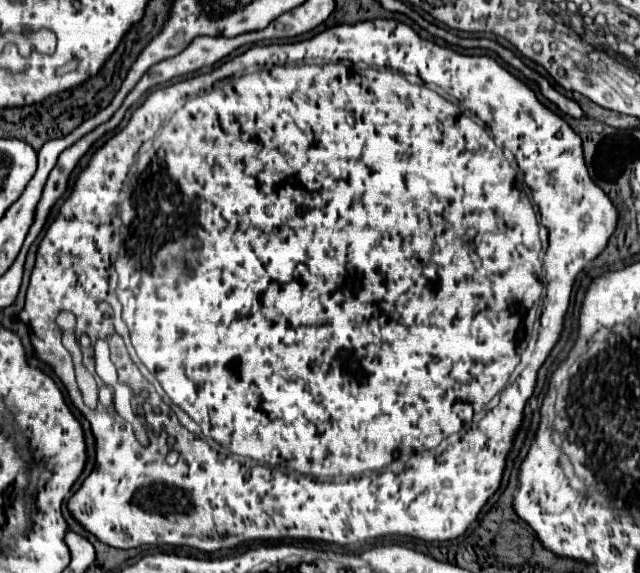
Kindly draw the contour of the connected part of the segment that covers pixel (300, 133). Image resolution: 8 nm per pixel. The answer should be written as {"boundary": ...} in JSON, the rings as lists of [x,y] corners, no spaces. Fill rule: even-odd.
{"boundary":[[[378,18],[378,20],[368,20],[368,22],[358,22],[358,24],[352,24],[352,26],[350,26],[350,24],[338,24],[338,26],[334,26],[334,28],[328,28],[328,30],[324,30],[324,32],[320,32],[320,34],[318,34],[318,36],[314,36],[314,38],[310,38],[310,40],[300,40],[300,42],[292,42],[292,44],[270,44],[270,46],[252,46],[252,48],[250,48],[250,50],[248,50],[248,52],[244,52],[244,54],[242,54],[242,56],[236,56],[236,58],[234,58],[234,60],[228,60],[228,62],[226,62],[226,64],[222,64],[222,66],[220,66],[220,68],[218,68],[218,70],[214,70],[214,72],[210,72],[210,74],[204,74],[204,76],[196,76],[196,77],[194,77],[194,78],[190,78],[190,79],[187,79],[187,80],[182,80],[182,82],[176,82],[176,84],[172,84],[172,85],[171,85],[171,86],[166,86],[166,88],[160,88],[160,90],[154,90],[154,92],[152,92],[152,94],[150,94],[150,96],[148,96],[148,98],[146,98],[146,102],[144,102],[144,104],[142,104],[142,106],[140,106],[140,108],[136,108],[136,110],[134,110],[134,112],[132,112],[132,116],[130,116],[130,120],[132,120],[132,122],[128,122],[128,126],[126,126],[126,128],[124,128],[124,130],[120,130],[120,132],[118,132],[118,134],[114,134],[114,136],[112,136],[112,138],[108,138],[108,140],[106,140],[106,144],[104,144],[104,146],[102,146],[102,148],[98,148],[98,150],[96,150],[96,152],[94,152],[94,154],[92,154],[92,158],[90,158],[90,162],[88,162],[88,166],[86,166],[86,168],[84,168],[84,170],[82,170],[82,172],[80,172],[80,174],[78,174],[78,178],[76,178],[76,184],[74,184],[74,188],[72,188],[72,192],[70,192],[70,196],[68,196],[68,198],[66,198],[66,200],[64,200],[64,204],[62,204],[62,206],[60,206],[60,212],[58,212],[58,216],[56,216],[56,220],[54,220],[54,222],[52,222],[52,224],[50,224],[50,226],[48,226],[48,230],[46,230],[46,234],[44,234],[44,238],[42,238],[42,242],[40,242],[40,246],[38,246],[38,252],[36,252],[36,264],[34,264],[34,270],[32,270],[32,278],[30,278],[30,286],[28,286],[28,292],[26,292],[26,306],[24,306],[24,310],[22,310],[22,314],[20,314],[20,316],[22,316],[22,322],[24,322],[24,324],[26,324],[26,326],[28,326],[28,328],[30,328],[30,342],[32,342],[32,348],[34,348],[34,358],[36,358],[36,360],[42,360],[42,362],[46,362],[46,364],[48,364],[48,366],[50,366],[50,368],[52,368],[52,370],[54,370],[54,374],[56,374],[56,376],[58,376],[58,378],[60,378],[60,380],[62,380],[62,384],[64,384],[64,386],[66,386],[66,390],[68,390],[68,396],[70,396],[70,400],[72,400],[72,404],[74,404],[74,406],[76,406],[76,408],[78,408],[78,410],[80,410],[80,414],[82,414],[82,416],[84,416],[84,418],[86,418],[86,420],[88,420],[88,422],[90,422],[90,430],[92,430],[92,434],[94,434],[94,438],[96,438],[96,448],[94,448],[94,452],[96,452],[96,456],[94,456],[94,468],[92,468],[92,472],[90,472],[90,476],[88,476],[88,478],[86,478],[86,480],[84,480],[84,482],[82,482],[82,486],[80,486],[80,490],[78,490],[78,492],[74,492],[74,494],[72,494],[72,498],[70,498],[70,500],[68,500],[68,504],[66,504],[66,506],[68,506],[68,512],[70,512],[70,514],[72,514],[72,518],[74,518],[74,520],[76,520],[76,522],[78,522],[78,524],[80,524],[80,526],[82,526],[82,528],[84,528],[84,530],[86,530],[86,532],[90,532],[90,534],[94,534],[94,536],[96,536],[96,538],[98,538],[98,540],[100,540],[100,542],[104,542],[104,544],[108,544],[108,546],[112,546],[112,548],[122,548],[122,550],[128,550],[128,548],[138,548],[138,546],[142,546],[142,544],[156,544],[156,546],[162,546],[162,544],[172,544],[172,546],[192,546],[192,548],[198,548],[198,550],[204,550],[204,552],[214,552],[214,550],[222,550],[222,548],[234,548],[234,546],[238,546],[238,544],[242,544],[242,542],[248,542],[248,540],[280,540],[280,538],[312,538],[312,540],[326,540],[326,542],[334,542],[334,544],[340,544],[340,546],[348,546],[348,544],[354,544],[354,542],[362,542],[362,540],[368,540],[368,538],[378,538],[378,536],[388,536],[388,534],[402,534],[402,536],[412,536],[412,538],[420,538],[420,540],[428,540],[428,542],[434,542],[434,540],[452,540],[452,538],[458,538],[458,536],[462,536],[462,534],[464,534],[464,532],[466,532],[466,528],[468,528],[468,526],[470,526],[470,524],[472,524],[472,522],[474,522],[474,520],[476,520],[476,518],[478,518],[478,514],[480,514],[480,510],[482,510],[482,506],[484,506],[484,504],[486,504],[486,502],[488,502],[488,498],[490,498],[490,496],[492,496],[492,494],[494,494],[494,492],[496,492],[496,490],[498,490],[498,486],[500,486],[500,480],[502,480],[502,470],[504,470],[504,460],[506,460],[506,454],[508,454],[508,450],[510,450],[510,446],[512,446],[512,438],[514,438],[514,434],[516,434],[516,430],[518,430],[518,426],[520,426],[520,422],[522,422],[522,408],[524,408],[524,404],[526,404],[526,402],[528,402],[528,398],[530,398],[530,396],[532,396],[532,392],[534,392],[534,384],[536,384],[536,374],[538,374],[538,368],[540,368],[540,366],[542,366],[542,362],[544,362],[544,360],[546,360],[546,356],[548,356],[548,354],[550,354],[550,350],[552,350],[552,348],[554,348],[554,344],[556,344],[556,342],[558,342],[558,338],[560,338],[560,332],[562,332],[562,324],[564,324],[564,314],[566,314],[566,310],[568,310],[568,304],[570,304],[570,290],[572,290],[572,284],[574,284],[574,278],[576,278],[576,274],[578,274],[578,272],[580,272],[580,270],[582,270],[582,268],[584,268],[584,266],[586,266],[586,264],[588,264],[588,262],[590,262],[590,260],[594,260],[594,258],[596,258],[596,256],[598,256],[598,254],[600,254],[600,252],[602,252],[602,250],[604,250],[604,248],[606,248],[606,244],[608,244],[608,238],[610,238],[610,236],[612,236],[612,232],[614,232],[614,228],[616,228],[616,222],[618,222],[618,212],[616,212],[616,208],[614,208],[614,204],[612,204],[612,202],[610,202],[610,198],[608,198],[608,196],[606,196],[606,194],[604,194],[604,192],[602,192],[602,190],[600,190],[600,188],[598,188],[598,186],[596,186],[596,184],[594,184],[594,182],[592,182],[592,180],[590,180],[590,176],[588,176],[588,172],[586,172],[586,164],[584,164],[584,156],[582,156],[582,144],[580,144],[580,136],[576,136],[576,132],[572,132],[572,130],[570,130],[570,126],[568,126],[568,124],[566,124],[566,122],[564,122],[564,120],[562,120],[562,118],[560,118],[560,116],[556,116],[556,114],[554,114],[554,112],[550,112],[550,110],[548,110],[548,108],[544,108],[544,106],[542,106],[542,104],[540,104],[540,102],[538,102],[538,100],[536,100],[536,96],[534,96],[534,92],[532,92],[532,90],[530,90],[530,88],[528,88],[528,86],[526,86],[526,84],[524,84],[524,82],[520,82],[520,80],[518,80],[518,78],[514,78],[514,76],[512,76],[512,74],[510,74],[510,72],[508,72],[508,70],[506,70],[506,68],[502,68],[502,66],[500,66],[500,64],[498,64],[498,62],[496,62],[496,60],[492,60],[492,58],[490,58],[490,56],[462,56],[462,54],[458,54],[458,52],[454,52],[454,50],[450,50],[450,48],[442,48],[442,46],[438,46],[438,44],[434,44],[434,42],[430,42],[430,40],[424,40],[424,38],[420,38],[420,36],[418,36],[418,34],[416,34],[416,32],[414,32],[414,30],[412,30],[412,28],[410,28],[410,26],[406,26],[406,24],[402,24],[402,22],[396,22],[396,20],[382,20],[382,18]],[[314,60],[322,60],[322,66],[314,66],[314,64],[310,64],[310,62],[314,62]],[[404,76],[418,76],[418,78],[422,78],[422,82],[424,82],[424,84],[432,84],[432,86],[438,86],[438,88],[440,88],[440,90],[442,90],[442,92],[444,92],[444,94],[440,94],[440,92],[436,92],[436,90],[430,90],[430,88],[428,88],[428,86],[424,86],[424,84],[410,84],[410,82],[408,82],[408,80],[406,80],[406,78],[404,78]],[[462,110],[468,110],[468,112],[472,112],[472,114],[474,114],[474,116],[476,116],[476,118],[478,118],[478,120],[480,120],[480,122],[474,122],[474,120],[472,120],[472,118],[468,118],[468,116],[466,116],[466,114],[464,114],[464,112],[462,112]],[[131,168],[136,168],[136,174],[134,174],[134,179],[132,179],[132,180],[134,180],[134,182],[138,182],[138,184],[128,184],[128,198],[126,198],[126,200],[124,200],[124,202],[122,202],[122,204],[119,204],[119,203],[120,203],[120,202],[121,202],[121,199],[122,199],[122,193],[123,193],[123,191],[124,191],[124,186],[125,186],[125,184],[127,184],[127,180],[129,180],[129,178],[131,178],[131,177],[129,177],[129,176],[132,176],[132,175],[131,175],[131,174],[130,174],[130,173],[131,173],[131,172],[130,172],[130,169],[131,169]],[[116,216],[120,216],[120,218],[122,218],[122,222],[121,222],[121,220],[120,220],[120,221],[114,221],[114,217],[116,217]],[[115,261],[116,261],[116,266],[114,266],[114,268],[116,268],[116,272],[118,272],[118,288],[116,288],[116,293],[115,293],[115,290],[114,290],[114,289],[113,289],[113,287],[111,287],[111,285],[110,285],[110,284],[109,284],[109,283],[108,283],[108,278],[110,278],[110,272],[109,272],[109,270],[110,270],[110,268],[111,268],[111,266],[112,266],[112,265],[113,265],[113,264],[114,264],[114,263],[115,263]],[[62,310],[70,310],[70,312],[72,312],[72,314],[74,314],[74,316],[76,316],[76,327],[75,327],[75,333],[76,333],[76,337],[78,337],[78,338],[79,338],[79,337],[80,337],[80,336],[81,336],[81,335],[82,335],[82,332],[86,332],[86,334],[88,334],[88,337],[89,337],[89,338],[90,338],[90,339],[91,339],[91,341],[92,341],[92,342],[93,342],[93,343],[94,343],[94,342],[95,342],[95,341],[96,341],[96,338],[106,338],[106,340],[108,340],[108,344],[110,344],[110,350],[112,350],[112,362],[114,362],[114,364],[116,364],[116,368],[118,368],[118,376],[120,376],[120,380],[122,380],[122,382],[128,382],[128,384],[132,384],[132,386],[134,386],[134,388],[136,388],[136,392],[138,392],[138,396],[142,396],[142,398],[144,398],[144,394],[146,394],[146,392],[144,392],[144,390],[148,390],[148,388],[150,388],[150,386],[148,386],[148,382],[146,382],[146,380],[144,380],[144,376],[142,376],[142,374],[140,374],[140,372],[138,372],[138,368],[136,368],[136,364],[134,364],[134,362],[132,362],[132,360],[130,360],[130,356],[128,356],[128,350],[126,350],[126,348],[124,348],[124,342],[122,342],[122,338],[120,338],[120,336],[118,336],[118,334],[110,334],[110,326],[114,326],[114,330],[116,330],[116,332],[119,332],[119,331],[120,331],[120,329],[119,329],[119,328],[127,328],[127,326],[126,326],[126,324],[128,324],[128,328],[130,328],[130,338],[132,338],[132,344],[134,344],[134,348],[136,348],[136,352],[138,352],[138,356],[140,356],[140,360],[142,360],[142,364],[144,364],[144,366],[146,366],[146,368],[148,368],[148,370],[150,370],[150,372],[154,372],[154,374],[156,374],[156,378],[158,378],[158,382],[160,382],[160,384],[162,384],[162,388],[164,388],[164,392],[166,392],[166,394],[168,394],[168,396],[170,396],[170,400],[172,400],[172,402],[174,402],[174,404],[176,404],[176,406],[180,406],[180,408],[182,408],[182,410],[184,410],[184,412],[188,412],[188,416],[190,416],[190,418],[192,418],[192,420],[196,420],[196,424],[198,424],[198,426],[200,426],[200,428],[202,428],[202,434],[204,434],[204,436],[210,436],[210,438],[214,438],[214,440],[216,440],[216,442],[218,442],[218,444],[220,444],[220,446],[222,446],[222,448],[226,448],[226,450],[228,450],[228,452],[230,452],[230,454],[226,454],[226,456],[222,456],[222,454],[218,454],[218,452],[216,452],[216,450],[212,450],[212,448],[210,448],[210,446],[208,446],[208,444],[206,444],[206,446],[174,446],[174,450],[176,450],[176,448],[180,448],[180,450],[176,450],[176,452],[178,452],[178,454],[180,454],[180,458],[178,458],[178,464],[174,464],[174,466],[170,466],[170,464],[168,464],[168,462],[166,462],[166,456],[168,456],[168,452],[170,452],[170,450],[148,450],[148,446],[140,446],[140,444],[138,444],[138,442],[136,442],[136,438],[134,438],[134,434],[132,434],[132,428],[130,428],[130,426],[128,426],[128,424],[126,424],[126,422],[124,422],[124,420],[120,420],[120,418],[116,418],[116,420],[112,420],[112,418],[108,418],[108,412],[106,412],[106,408],[104,408],[104,406],[100,406],[100,404],[98,404],[98,408],[96,408],[96,410],[90,410],[90,408],[88,408],[88,406],[86,406],[86,404],[84,404],[84,400],[82,400],[82,394],[80,394],[80,390],[78,390],[78,384],[76,384],[76,376],[74,376],[74,364],[72,364],[72,356],[70,356],[70,352],[68,352],[68,350],[66,350],[66,348],[64,348],[64,346],[62,346],[62,334],[58,334],[58,324],[56,324],[56,316],[58,316],[58,314],[60,314],[60,312],[62,312]],[[539,318],[540,318],[540,332],[538,332],[538,340],[536,340],[536,348],[534,348],[534,352],[532,352],[532,357],[528,357],[528,358],[526,358],[526,359],[524,359],[524,360],[521,360],[521,361],[520,361],[520,356],[522,356],[522,352],[524,352],[524,350],[526,350],[526,346],[528,346],[528,340],[530,340],[530,332],[532,332],[532,326],[534,326],[534,323],[535,323],[535,322],[536,322],[536,321],[537,321],[537,320],[538,320],[538,319],[539,319]],[[496,394],[500,394],[500,404],[498,404],[498,406],[494,406],[494,408],[492,408],[492,410],[488,410],[488,412],[486,412],[486,414],[484,414],[484,418],[482,418],[482,420],[478,420],[478,422],[474,422],[474,416],[476,416],[476,414],[478,414],[478,412],[480,412],[480,410],[482,410],[482,408],[484,408],[484,406],[486,406],[486,404],[488,404],[488,402],[490,402],[490,400],[492,400],[492,398],[494,398],[494,396],[496,396]],[[462,428],[464,428],[464,436],[460,436],[460,440],[456,440],[456,442],[450,442],[450,450],[442,450],[442,452],[432,452],[432,450],[436,450],[436,448],[438,448],[438,446],[440,446],[440,444],[442,444],[442,442],[444,442],[444,440],[446,440],[446,438],[448,438],[448,436],[452,436],[452,434],[458,434],[458,432],[460,432],[460,434],[462,434]]]}

